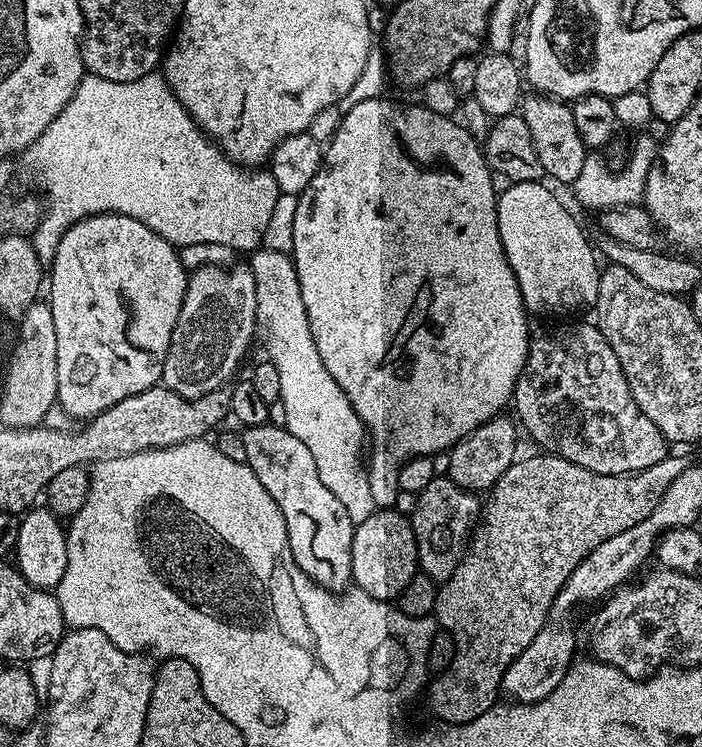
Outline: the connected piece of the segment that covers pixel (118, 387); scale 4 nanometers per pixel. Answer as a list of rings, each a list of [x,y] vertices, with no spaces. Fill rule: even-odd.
[[[103,212],[97,216],[88,216],[85,220],[79,220],[76,224],[71,224],[62,234],[58,242],[58,250],[50,262],[52,268],[52,281],[47,281],[46,292],[48,296],[46,303],[52,308],[54,318],[54,338],[58,340],[56,350],[56,361],[58,362],[58,388],[56,399],[59,407],[64,407],[64,412],[68,416],[77,416],[80,422],[97,416],[100,412],[105,412],[110,406],[122,402],[122,398],[130,398],[134,394],[142,394],[142,390],[155,388],[161,383],[164,375],[164,359],[168,353],[168,340],[172,337],[174,326],[178,322],[178,314],[182,310],[182,302],[186,286],[188,285],[189,273],[184,272],[184,264],[180,261],[181,254],[178,248],[162,238],[150,226],[138,222],[134,218],[126,218],[118,212]]]

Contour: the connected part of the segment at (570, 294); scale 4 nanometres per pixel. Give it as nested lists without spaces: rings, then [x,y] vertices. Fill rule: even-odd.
[[[535,180],[509,183],[508,189],[505,192],[503,189],[496,197],[498,234],[502,238],[506,262],[510,270],[514,270],[514,278],[518,278],[518,290],[522,294],[524,307],[533,317],[556,315],[556,318],[568,318],[572,316],[571,312],[580,312],[583,308],[595,309],[602,268],[596,265],[598,252],[594,244],[588,241],[579,222],[568,213],[567,206],[547,186],[547,183]]]

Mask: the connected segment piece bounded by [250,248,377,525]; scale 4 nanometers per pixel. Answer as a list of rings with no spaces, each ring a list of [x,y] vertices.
[[[264,248],[253,254],[250,267],[256,291],[256,332],[268,351],[267,359],[278,370],[279,402],[286,414],[284,427],[309,448],[326,490],[342,502],[353,525],[360,524],[377,511],[365,465],[358,462],[358,448],[366,444],[365,426],[350,406],[350,398],[342,394],[342,386],[330,378],[326,366],[322,366],[322,358],[318,358],[318,346],[314,346],[314,334],[310,334],[291,255]]]

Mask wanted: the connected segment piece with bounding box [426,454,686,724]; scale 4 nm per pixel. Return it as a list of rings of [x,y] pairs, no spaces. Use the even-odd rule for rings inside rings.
[[[670,454],[641,472],[611,476],[594,474],[594,470],[586,470],[586,466],[575,465],[566,458],[539,455],[513,460],[506,474],[498,478],[483,501],[464,557],[458,562],[454,574],[439,585],[434,619],[454,638],[456,653],[447,670],[439,673],[433,684],[431,681],[427,685],[426,696],[428,692],[429,710],[437,716],[437,721],[445,724],[465,724],[493,708],[501,695],[510,662],[514,662],[514,658],[538,638],[548,623],[554,598],[558,590],[562,590],[566,578],[570,578],[574,566],[578,566],[594,546],[602,546],[606,538],[614,538],[614,534],[638,526],[638,522],[658,506],[670,484],[686,467],[682,457]]]

